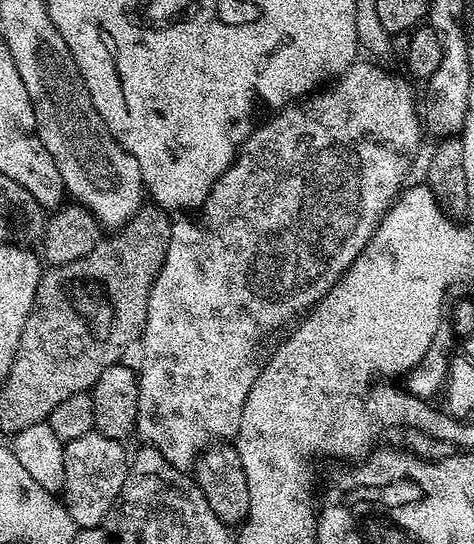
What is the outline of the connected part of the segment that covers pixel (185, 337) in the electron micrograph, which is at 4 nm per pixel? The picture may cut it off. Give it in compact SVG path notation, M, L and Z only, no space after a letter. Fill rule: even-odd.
M355 62L337 77L329 86L323 87L321 90L315 91L309 98L303 98L297 103L286 105L285 108L277 109L276 114L271 120L266 120L257 125L254 131L251 132L245 144L238 150L238 155L230 164L230 169L212 186L210 197L202 203L200 211L197 213L198 221L186 220L190 218L178 218L171 223L170 226L170 241L168 242L168 250L164 262L158 271L158 277L154 280L154 285L150 291L148 298L148 314L146 315L146 325L140 337L140 348L142 344L142 368L138 372L138 426L136 429L136 436L139 441L145 442L147 445L153 445L156 450L164 456L176 468L183 470L193 469L196 459L201 453L219 442L230 442L237 437L240 430L240 414L244 410L244 402L248 398L251 386L256 382L260 371L260 359L258 355L261 354L261 344L269 338L273 332L278 332L285 326L289 320L297 321L307 310L314 307L319 299L326 295L331 288L334 287L339 276L349 268L350 263L362 253L364 246L372 238L372 234L376 231L378 223L381 222L382 216L389 210L391 204L394 203L396 197L403 191L404 185L407 183L406 175L410 172L410 167L414 164L414 159L418 156L418 151L422 148L422 136L424 137L424 124L420 119L420 104L417 100L414 101L414 92L410 89L411 81L409 79L401 80L398 76L374 76L374 68L370 64L362 64L363 62Z

